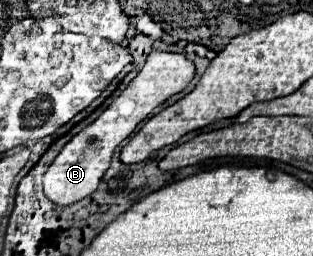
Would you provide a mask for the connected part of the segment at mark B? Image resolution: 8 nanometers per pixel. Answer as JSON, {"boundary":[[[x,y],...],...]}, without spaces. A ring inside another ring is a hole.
{"boundary":[[[151,51],[147,55],[143,69],[127,85],[127,89],[91,125],[79,131],[49,165],[47,173],[43,175],[45,197],[57,205],[71,205],[75,201],[89,197],[97,189],[105,171],[109,169],[117,145],[123,139],[127,139],[135,131],[135,127],[153,113],[155,107],[159,107],[171,95],[181,93],[191,83],[193,77],[195,77],[195,65],[185,55]]]}

